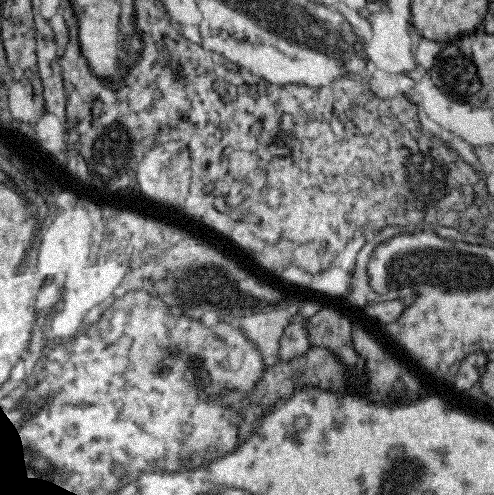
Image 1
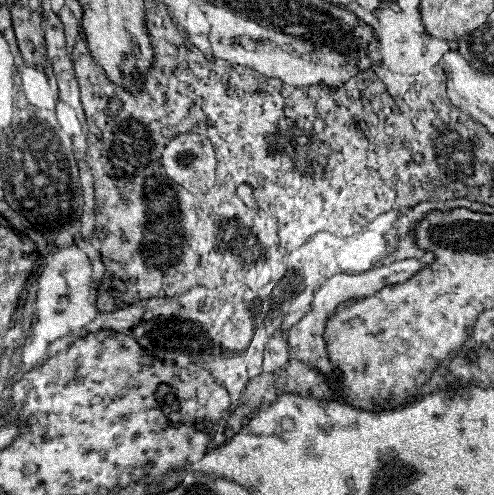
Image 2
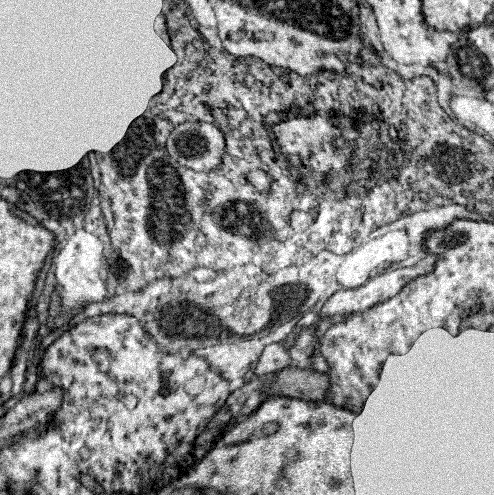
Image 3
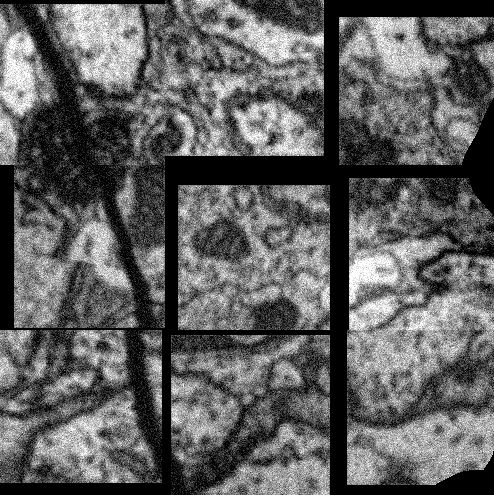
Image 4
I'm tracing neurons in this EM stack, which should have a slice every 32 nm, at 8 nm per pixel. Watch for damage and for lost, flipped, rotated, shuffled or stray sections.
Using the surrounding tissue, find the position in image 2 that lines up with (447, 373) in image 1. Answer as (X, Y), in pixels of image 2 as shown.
(465, 326)

